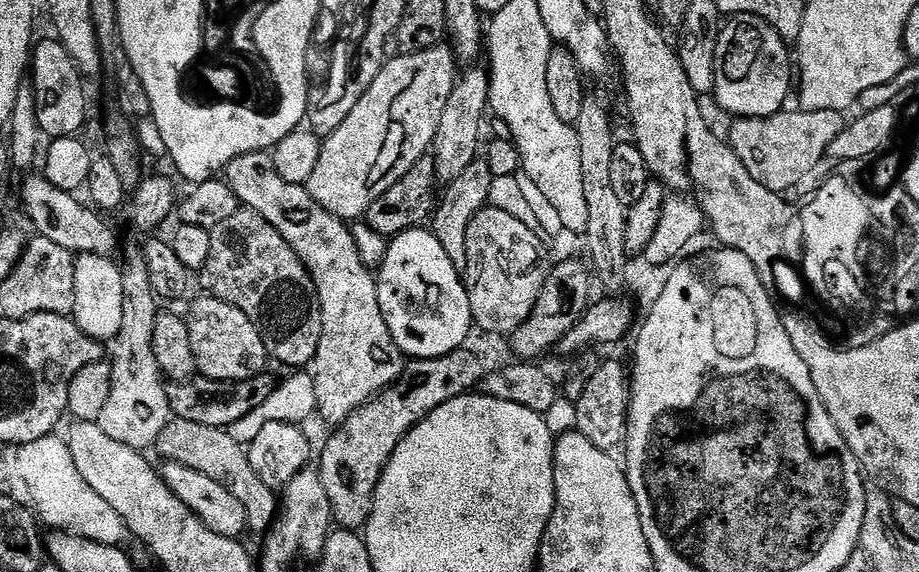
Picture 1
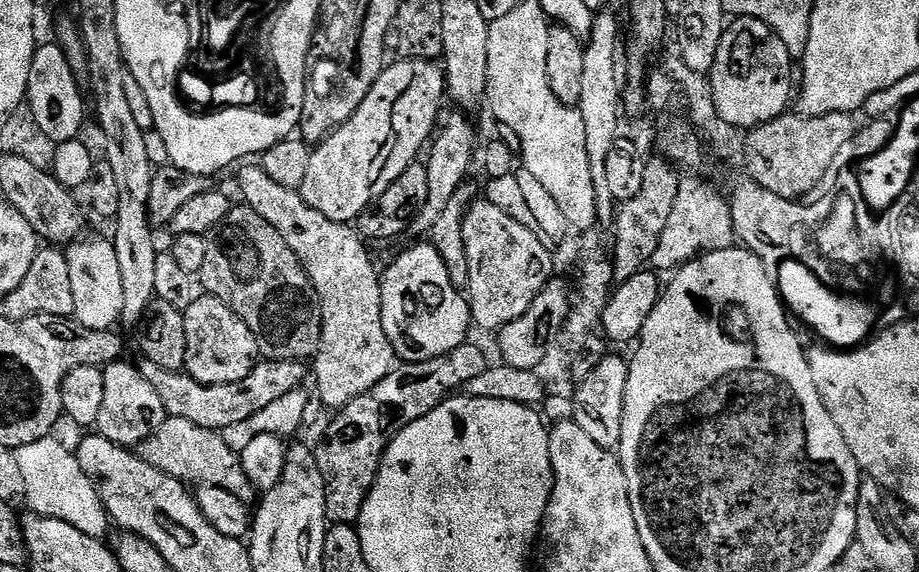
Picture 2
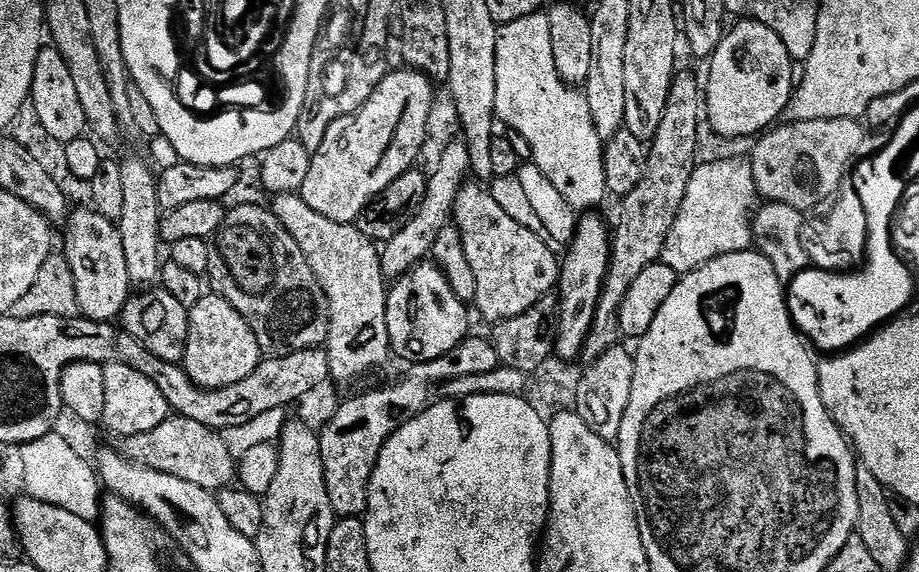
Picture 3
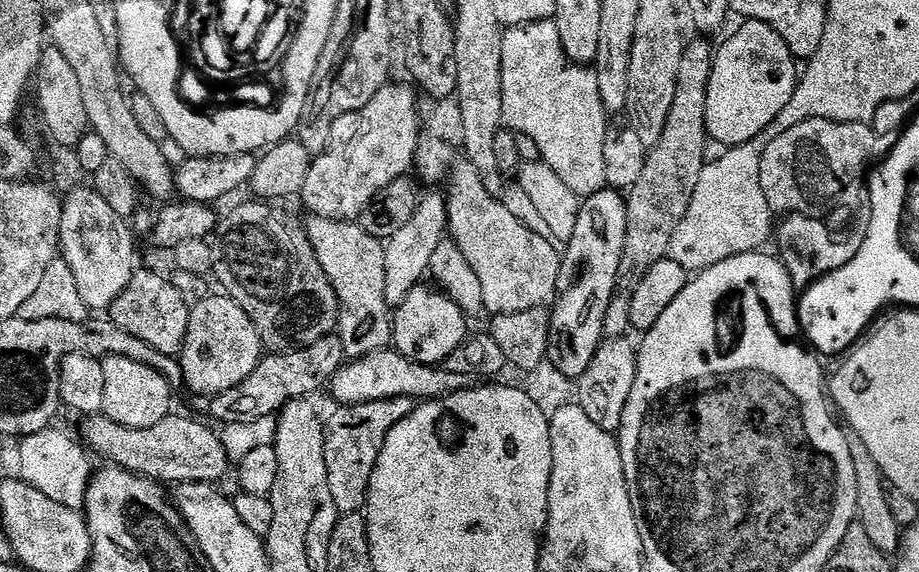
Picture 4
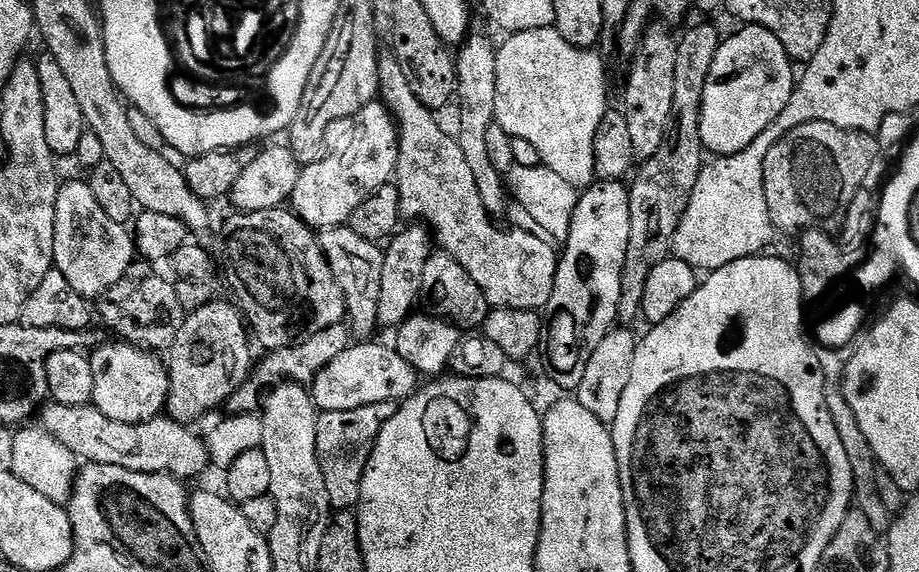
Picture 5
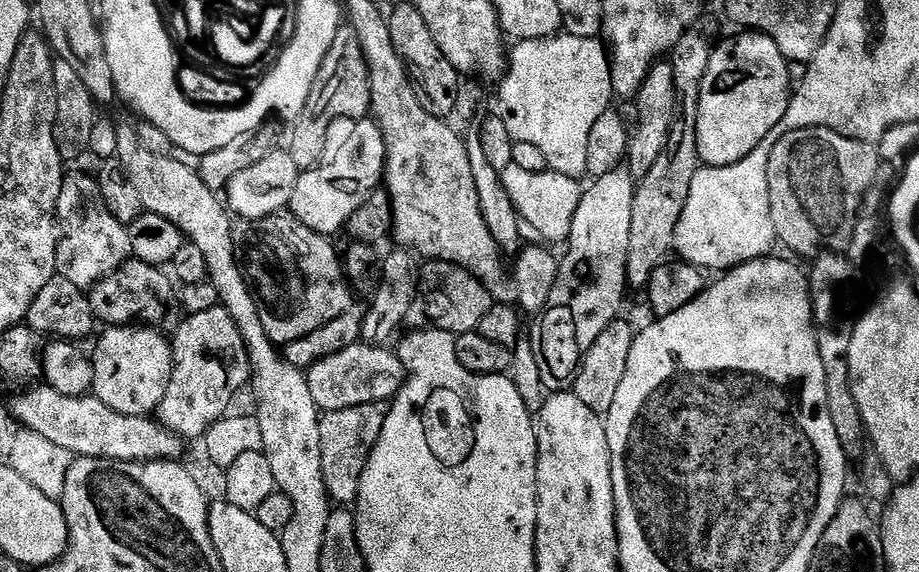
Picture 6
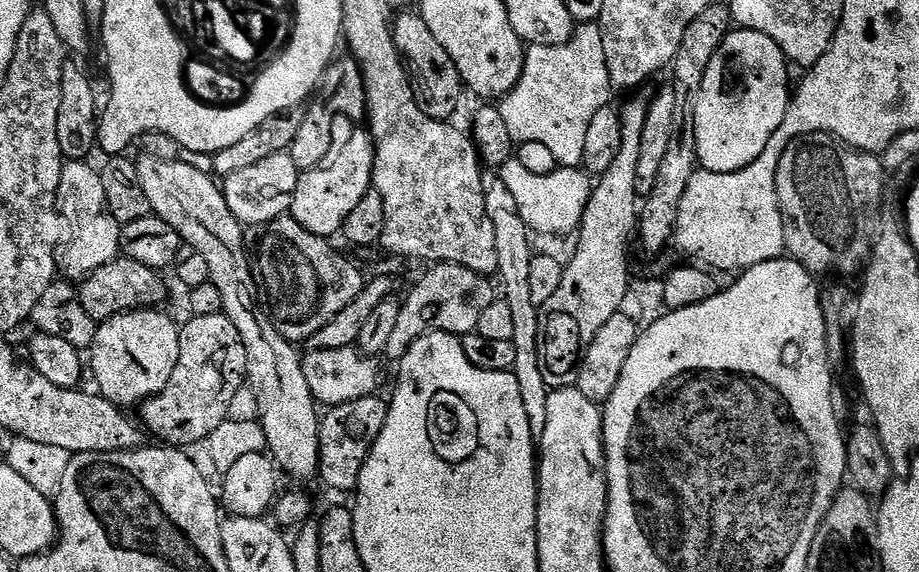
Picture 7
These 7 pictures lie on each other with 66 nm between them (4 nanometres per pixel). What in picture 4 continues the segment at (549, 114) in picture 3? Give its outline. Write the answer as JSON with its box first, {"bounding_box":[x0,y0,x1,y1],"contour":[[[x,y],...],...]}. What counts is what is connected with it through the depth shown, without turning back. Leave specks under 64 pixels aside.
{"bounding_box":[500,20,610,198],"contour":[[[539,20],[509,27],[500,37],[500,73],[503,123],[512,132],[530,138],[538,146],[542,163],[578,197],[587,198],[605,187],[604,138],[610,131],[610,124],[604,121],[606,109],[600,103],[595,75],[587,67],[565,59],[555,23]]]}

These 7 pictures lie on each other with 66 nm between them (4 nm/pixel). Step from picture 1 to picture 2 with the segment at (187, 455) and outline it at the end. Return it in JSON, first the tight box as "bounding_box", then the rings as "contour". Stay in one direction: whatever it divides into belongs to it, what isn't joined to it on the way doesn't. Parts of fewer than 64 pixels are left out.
{"bounding_box":[138,416,258,505],"contour":[[[170,416],[164,419],[156,431],[138,445],[138,455],[150,466],[176,480],[183,480],[189,486],[230,490],[230,494],[247,505],[257,499],[258,493],[252,487],[250,478],[246,478],[246,470],[242,470],[238,453],[226,446],[223,435],[209,428],[194,426],[194,422],[186,422],[186,418]]]}

